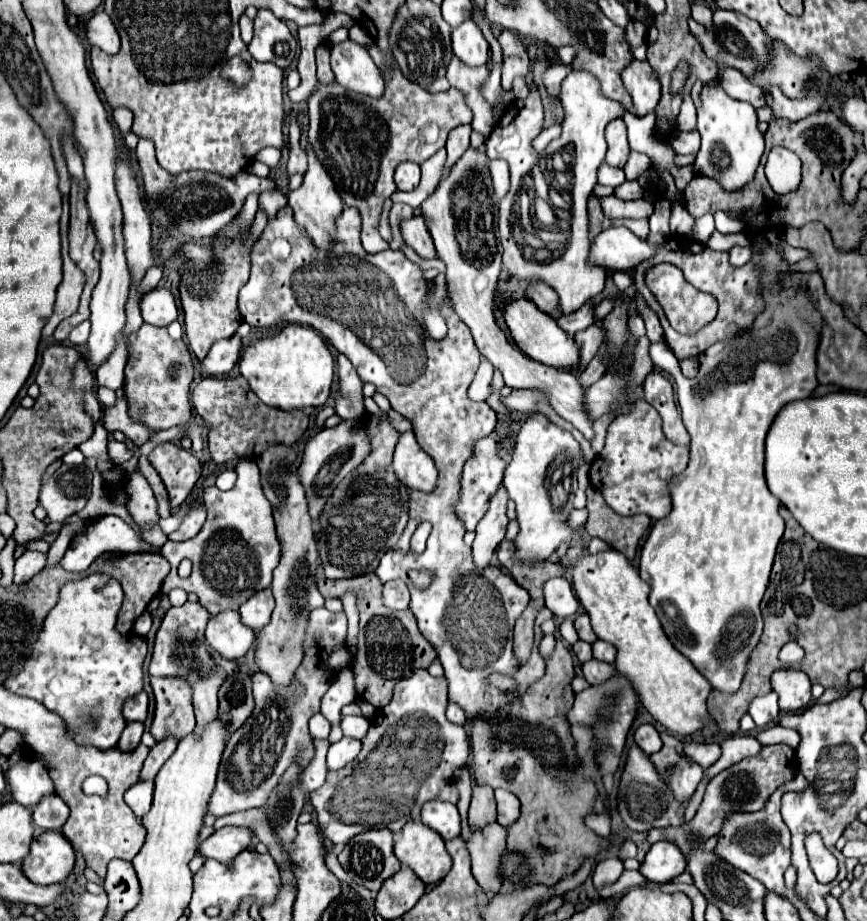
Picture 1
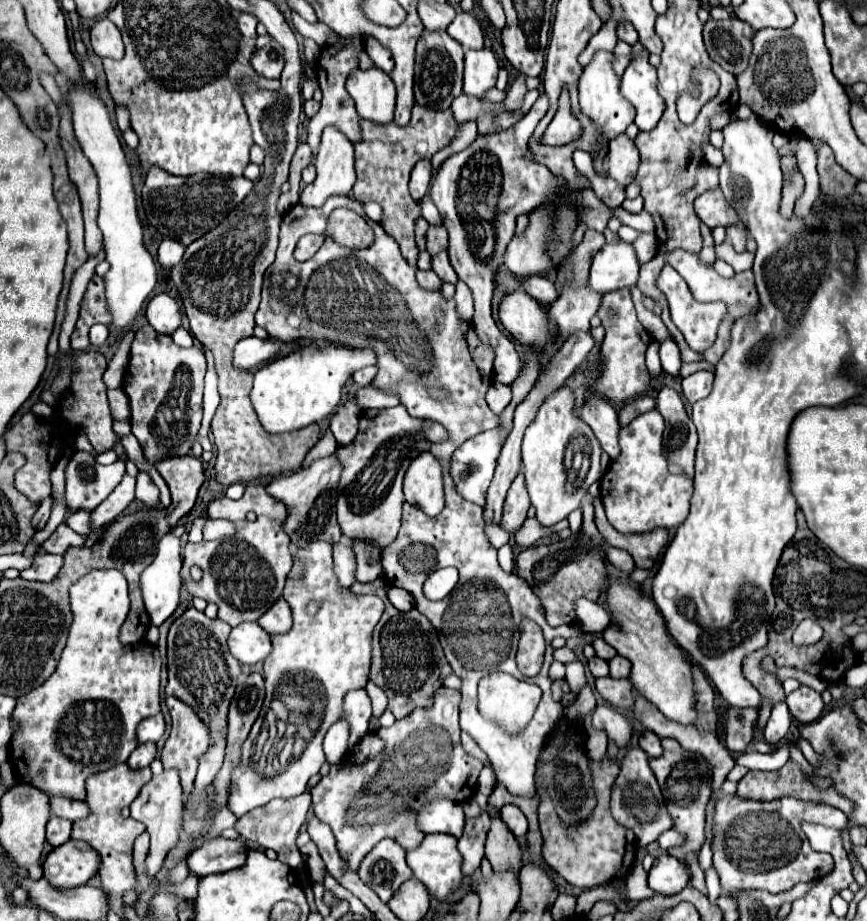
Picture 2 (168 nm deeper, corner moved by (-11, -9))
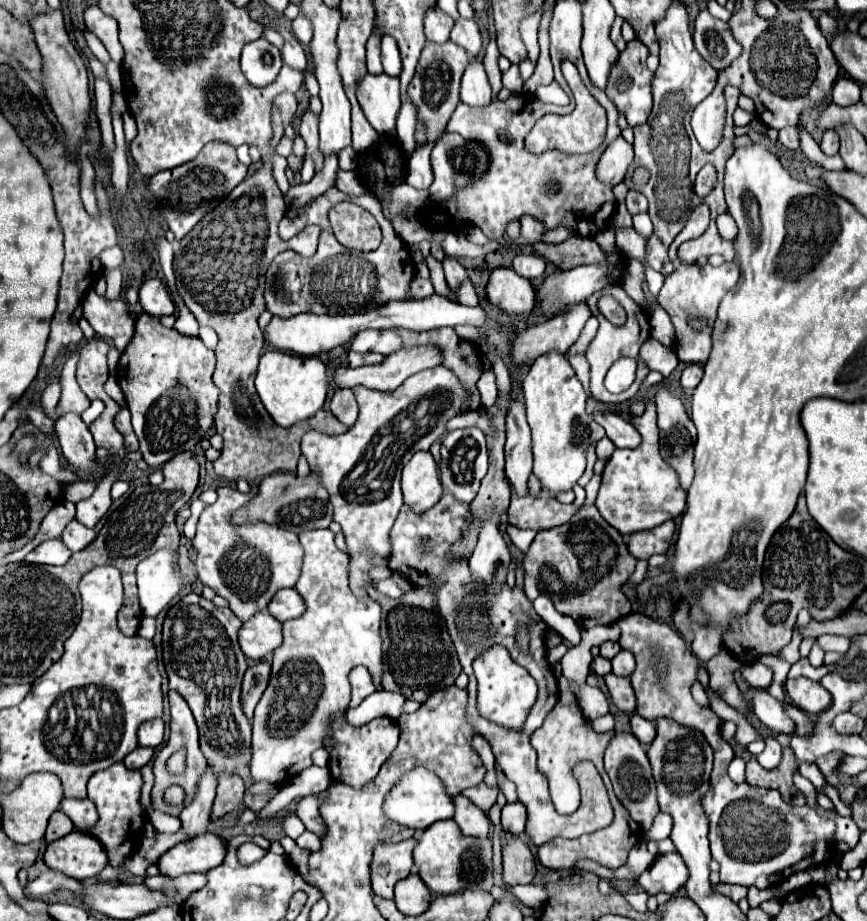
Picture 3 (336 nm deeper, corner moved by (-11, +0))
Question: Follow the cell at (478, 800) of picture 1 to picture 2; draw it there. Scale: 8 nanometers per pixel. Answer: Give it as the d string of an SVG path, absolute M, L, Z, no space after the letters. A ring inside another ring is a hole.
M493 812L491 828L487 832L485 856L495 872L501 872L501 868L513 868L513 872L519 872L521 868L521 848L497 812Z

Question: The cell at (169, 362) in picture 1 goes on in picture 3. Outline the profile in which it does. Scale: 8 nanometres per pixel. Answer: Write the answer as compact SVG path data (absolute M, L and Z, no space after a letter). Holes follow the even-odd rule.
M139 315L135 323L135 335L127 349L121 353L117 365L117 381L125 393L127 407L133 415L133 429L139 437L143 459L149 467L159 467L167 463L181 451L195 449L205 433L213 425L213 417L217 413L217 397L219 387L213 383L211 375L215 369L215 353L203 345L199 337L181 335L177 329L167 329L153 315Z

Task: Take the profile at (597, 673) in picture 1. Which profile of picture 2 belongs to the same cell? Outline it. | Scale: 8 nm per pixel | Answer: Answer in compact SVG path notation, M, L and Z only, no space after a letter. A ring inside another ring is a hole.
M611 676L605 678L597 678L595 682L597 692L615 708L631 708L635 704L635 696L633 696L633 686L631 682L625 680L615 680Z

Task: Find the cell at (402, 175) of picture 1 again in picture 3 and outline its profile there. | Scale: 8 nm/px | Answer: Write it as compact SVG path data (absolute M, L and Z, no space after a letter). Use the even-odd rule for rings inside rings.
M433 143L417 149L407 163L405 181L415 189L429 189L433 183L433 171L431 171L431 163L429 163L431 147L433 147Z

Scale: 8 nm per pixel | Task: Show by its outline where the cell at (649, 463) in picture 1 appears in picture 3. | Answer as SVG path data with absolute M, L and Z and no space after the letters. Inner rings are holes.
M653 401L647 403L641 417L633 419L633 425L639 429L643 443L637 449L615 449L603 469L603 481L595 501L595 507L603 519L623 535L653 529L667 519L675 519L685 511L687 497L677 483L677 473L661 459L657 413Z

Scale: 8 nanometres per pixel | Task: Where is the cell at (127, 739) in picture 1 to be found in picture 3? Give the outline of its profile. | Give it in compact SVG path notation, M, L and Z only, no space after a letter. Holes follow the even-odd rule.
M137 747L135 751L131 751L131 753L123 759L123 763L125 763L127 769L141 769L141 767L147 765L151 759L153 759L153 749L149 749L149 747Z

